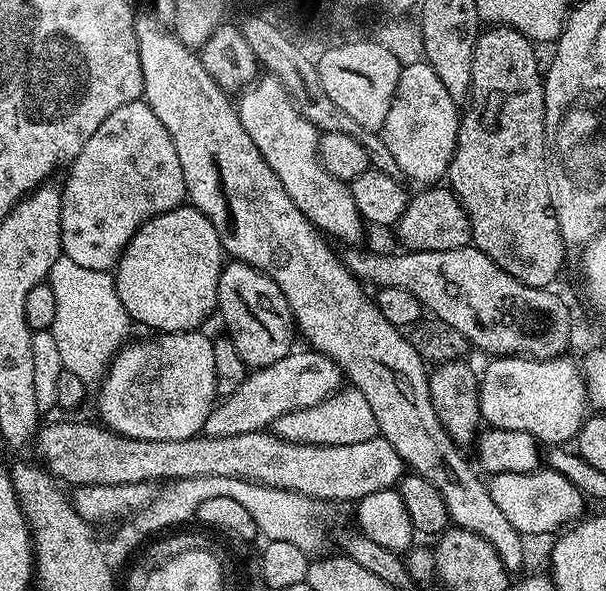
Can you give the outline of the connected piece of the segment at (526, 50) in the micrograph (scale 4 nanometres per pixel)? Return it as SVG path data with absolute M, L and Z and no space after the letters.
M488 27L481 32L476 39L474 55L472 56L472 88L470 90L470 104L467 106L468 114L463 114L460 122L460 130L456 136L456 150L452 156L452 162L448 168L446 178L457 199L462 203L466 215L470 219L472 228L471 244L475 245L490 258L502 271L506 271L514 279L518 279L523 285L530 289L547 289L552 285L551 281L560 273L564 265L564 253L566 246L556 214L552 212L550 203L550 187L548 186L548 142L544 140L544 78L542 76L542 65L536 62L536 53L533 42L523 37L517 29L507 27Z

